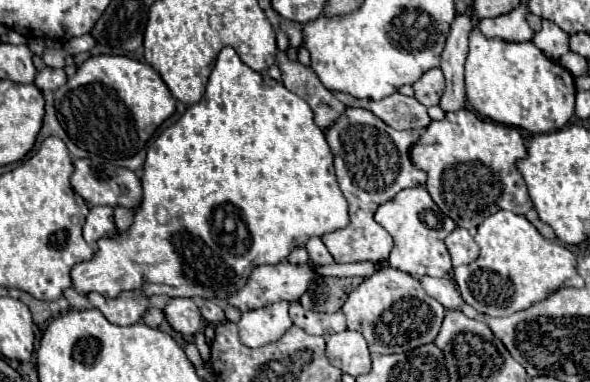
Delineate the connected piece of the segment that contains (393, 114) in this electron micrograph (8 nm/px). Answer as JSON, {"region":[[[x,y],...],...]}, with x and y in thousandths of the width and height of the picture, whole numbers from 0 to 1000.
{"region":[[[578,241],[571,246],[571,257],[585,277],[629,288],[639,309],[646,309],[656,330],[669,340],[717,340],[731,319],[724,283],[714,277],[714,267],[707,267],[703,257],[683,251],[676,241],[656,257],[646,257],[646,262],[608,262],[592,246],[578,246]]]}

